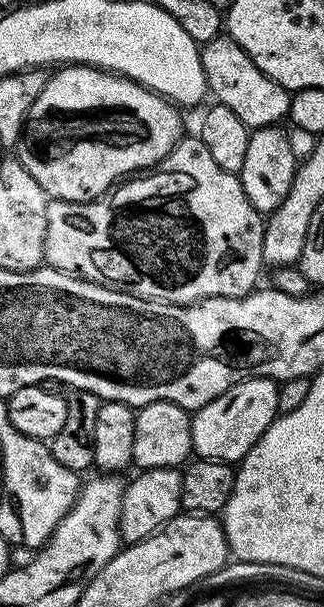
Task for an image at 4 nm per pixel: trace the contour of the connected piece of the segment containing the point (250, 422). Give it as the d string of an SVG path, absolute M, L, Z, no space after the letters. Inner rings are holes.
M245 378L229 386L227 392L215 396L215 400L203 404L203 408L192 411L193 454L207 462L240 463L278 417L278 389L278 383L272 378Z

